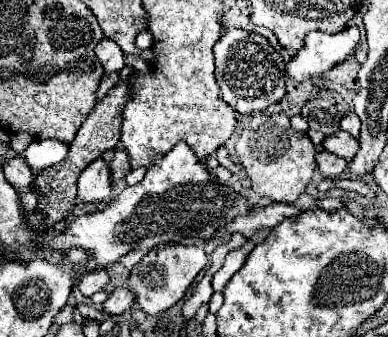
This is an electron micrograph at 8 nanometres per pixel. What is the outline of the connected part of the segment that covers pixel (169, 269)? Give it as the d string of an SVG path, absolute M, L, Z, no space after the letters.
M164 244L148 250L142 260L132 268L128 278L128 290L136 296L136 304L146 314L160 314L174 306L184 294L198 272L206 266L204 246L182 246L182 244Z

